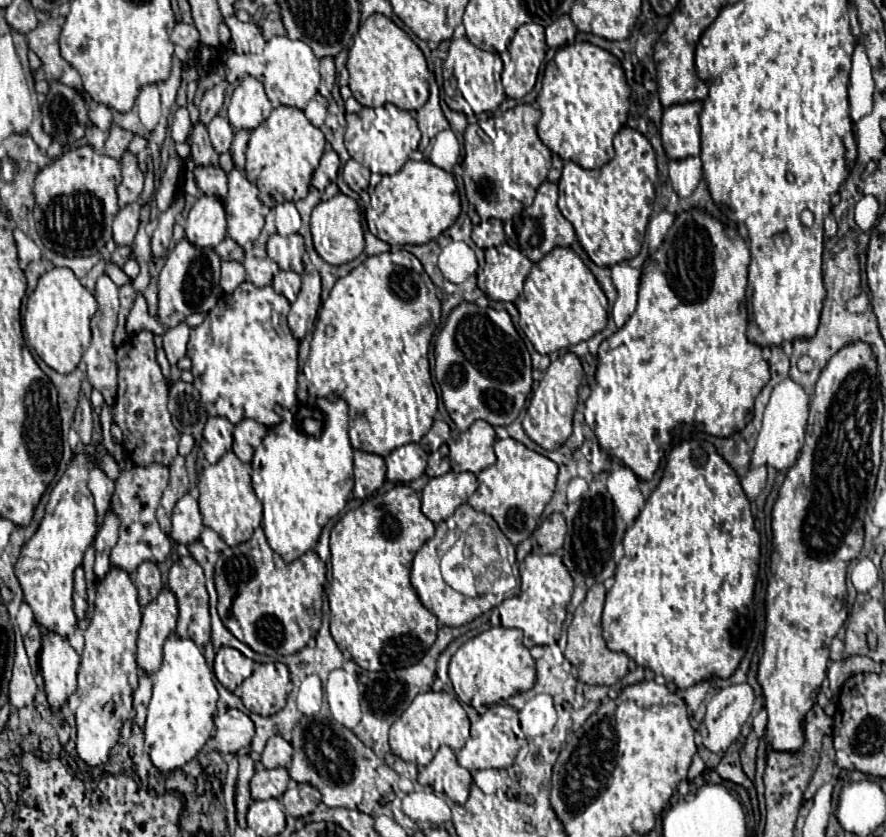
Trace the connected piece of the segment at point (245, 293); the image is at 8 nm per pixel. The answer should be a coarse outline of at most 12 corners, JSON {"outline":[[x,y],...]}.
{"outline":[[241,283],[191,329],[209,415],[297,403],[289,301]]}

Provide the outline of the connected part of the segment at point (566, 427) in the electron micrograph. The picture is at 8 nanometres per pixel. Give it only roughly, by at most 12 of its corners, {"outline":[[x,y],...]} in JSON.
{"outline":[[575,353],[551,361],[523,429],[539,447],[571,435],[583,367]]}

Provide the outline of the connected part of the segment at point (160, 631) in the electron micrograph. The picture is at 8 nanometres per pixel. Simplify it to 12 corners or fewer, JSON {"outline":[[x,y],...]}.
{"outline":[[163,587],[143,607],[137,663],[153,675],[175,631],[177,599]]}

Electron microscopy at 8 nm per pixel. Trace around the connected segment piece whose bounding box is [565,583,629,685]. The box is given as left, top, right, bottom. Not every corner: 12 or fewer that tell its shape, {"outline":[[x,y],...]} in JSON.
{"outline":[[595,583],[575,609],[565,657],[589,685],[613,685],[629,657],[607,649]]}

